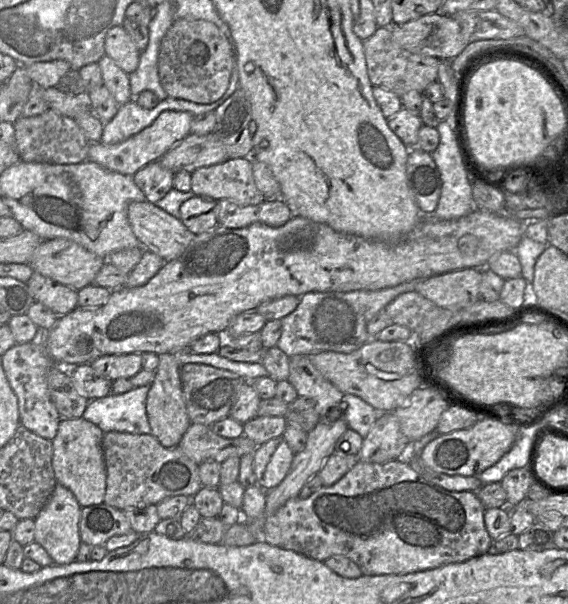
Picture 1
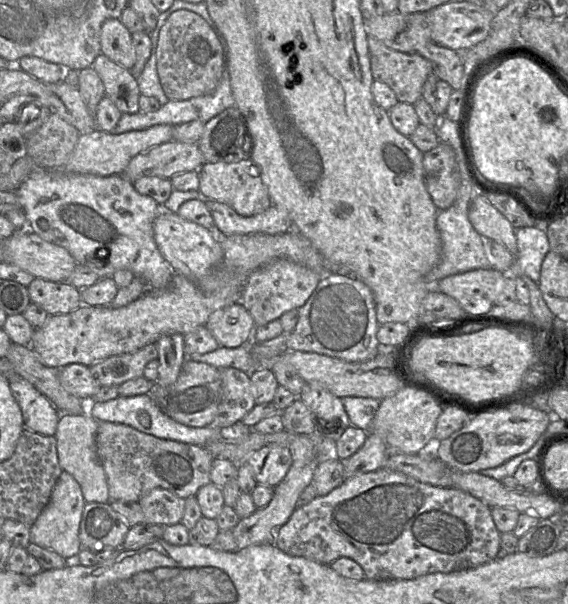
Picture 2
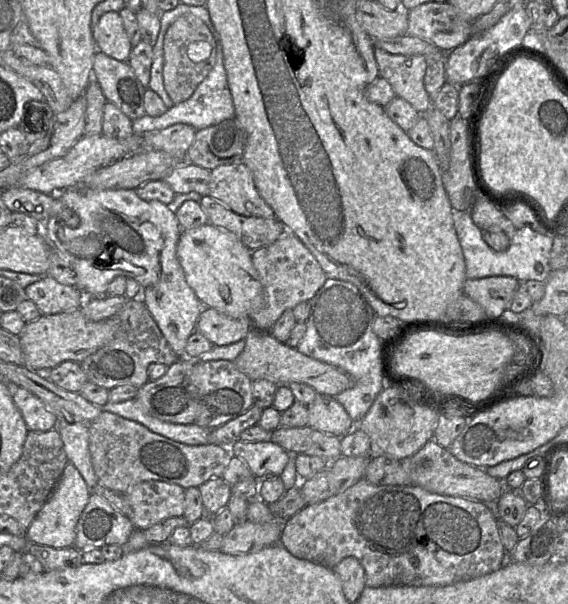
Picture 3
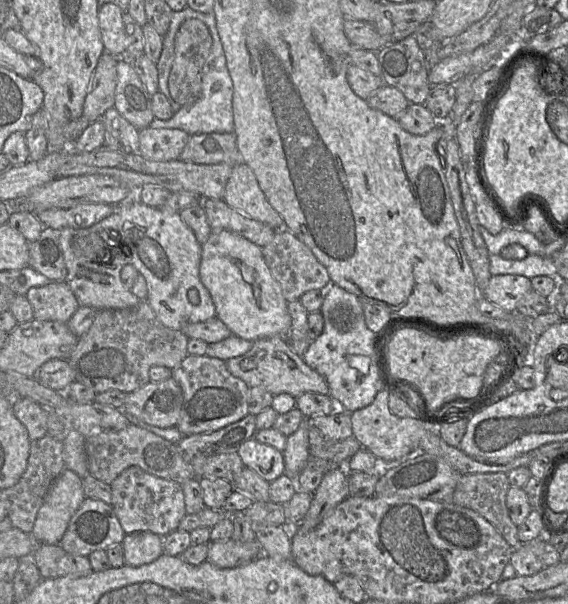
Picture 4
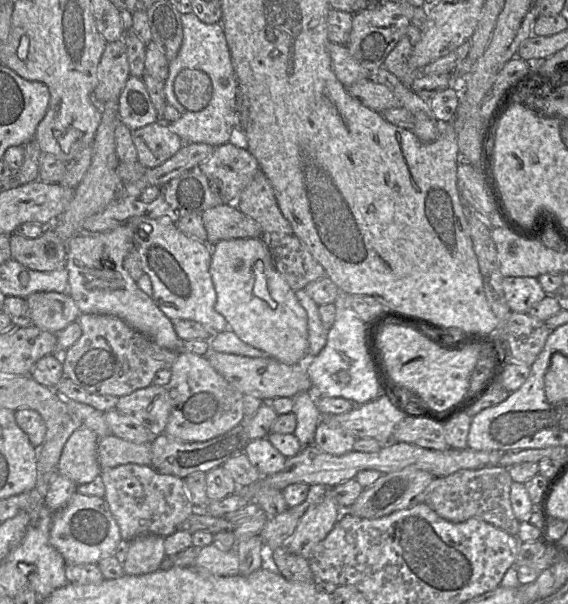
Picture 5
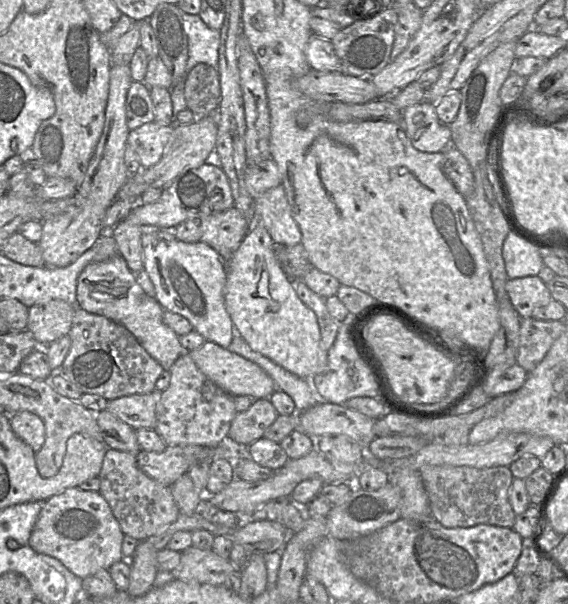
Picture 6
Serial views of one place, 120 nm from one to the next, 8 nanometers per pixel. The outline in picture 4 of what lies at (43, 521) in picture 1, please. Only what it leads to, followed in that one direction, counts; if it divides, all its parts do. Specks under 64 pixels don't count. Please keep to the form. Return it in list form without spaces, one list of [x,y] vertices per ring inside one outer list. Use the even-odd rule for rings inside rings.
[[[65,468],[51,486],[37,512],[30,534],[34,542],[58,544],[70,519],[85,498],[83,479],[74,471]]]

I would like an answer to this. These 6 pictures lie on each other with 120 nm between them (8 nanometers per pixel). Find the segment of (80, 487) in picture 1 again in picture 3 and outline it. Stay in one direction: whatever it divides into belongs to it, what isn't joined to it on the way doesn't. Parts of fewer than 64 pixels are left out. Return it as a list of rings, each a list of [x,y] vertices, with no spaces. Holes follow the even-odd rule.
[[[58,419],[56,426],[63,441],[69,463],[73,464],[87,486],[92,489],[98,484],[89,450],[90,424],[83,422],[70,423]]]

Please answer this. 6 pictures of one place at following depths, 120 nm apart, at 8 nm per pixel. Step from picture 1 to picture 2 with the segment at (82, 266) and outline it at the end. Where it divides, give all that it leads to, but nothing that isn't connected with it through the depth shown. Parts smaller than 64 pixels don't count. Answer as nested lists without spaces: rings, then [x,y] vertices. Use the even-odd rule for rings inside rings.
[[[17,229],[3,242],[4,261],[54,282],[68,282],[77,262],[68,250],[43,240],[28,229]]]

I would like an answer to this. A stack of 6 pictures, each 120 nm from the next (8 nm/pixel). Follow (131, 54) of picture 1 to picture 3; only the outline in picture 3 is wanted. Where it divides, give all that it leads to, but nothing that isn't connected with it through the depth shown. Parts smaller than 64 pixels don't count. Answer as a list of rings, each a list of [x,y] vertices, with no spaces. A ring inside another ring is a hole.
[[[108,11],[100,17],[93,28],[93,38],[99,51],[116,60],[128,62],[132,45],[118,12]]]

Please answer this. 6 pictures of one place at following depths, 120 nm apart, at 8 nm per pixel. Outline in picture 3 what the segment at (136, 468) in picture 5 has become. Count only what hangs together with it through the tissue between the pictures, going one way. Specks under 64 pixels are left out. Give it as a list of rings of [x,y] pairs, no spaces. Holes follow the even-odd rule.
[[[147,480],[125,493],[135,529],[144,530],[167,518],[179,517],[185,511],[185,489],[177,484]]]

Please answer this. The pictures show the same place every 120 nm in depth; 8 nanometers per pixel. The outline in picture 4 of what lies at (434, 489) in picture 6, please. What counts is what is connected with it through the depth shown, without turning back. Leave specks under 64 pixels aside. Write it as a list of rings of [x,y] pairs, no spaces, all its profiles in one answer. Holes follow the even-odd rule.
[[[504,472],[462,474],[450,501],[479,513],[498,530],[511,547],[517,548],[522,543],[518,538],[517,526],[512,522],[506,506],[506,495],[510,486]]]

